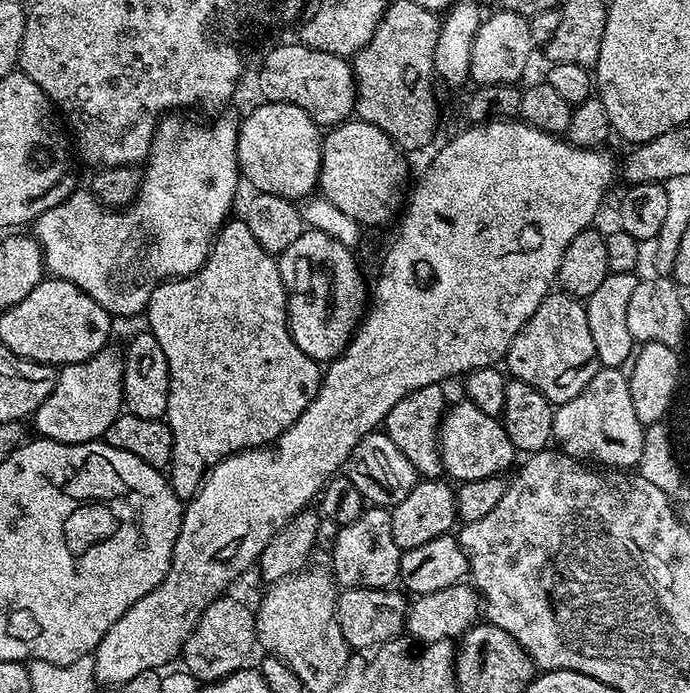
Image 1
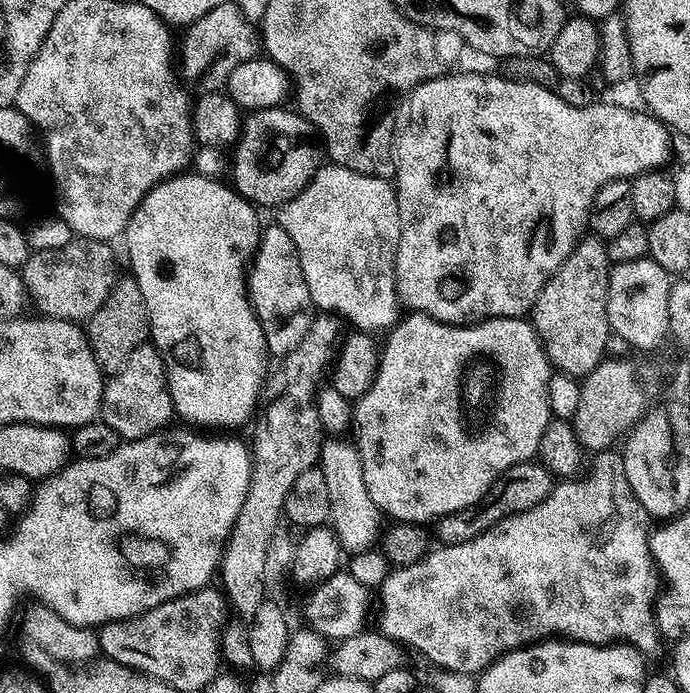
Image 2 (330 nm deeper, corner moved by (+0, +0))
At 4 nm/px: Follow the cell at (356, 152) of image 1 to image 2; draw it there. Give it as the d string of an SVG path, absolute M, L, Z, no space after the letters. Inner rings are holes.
M281 106L248 112L242 120L240 138L234 145L236 158L234 154L230 164L231 183L245 200L261 209L275 209L290 202L322 167L322 152L319 147L316 149L304 140L291 140L288 137L313 135L312 123L301 116L299 111L287 112L286 109L287 107Z

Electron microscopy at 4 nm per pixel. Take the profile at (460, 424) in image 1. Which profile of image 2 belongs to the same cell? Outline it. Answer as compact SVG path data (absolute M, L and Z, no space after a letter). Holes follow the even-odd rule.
M412 312L405 315L387 336L388 341L382 344L380 365L374 382L370 390L354 404L354 443L360 451L362 478L366 481L366 491L370 493L370 498L374 498L374 506L378 506L385 517L393 516L392 520L401 525L424 526L427 520L435 522L441 516L466 510L466 506L474 506L474 502L481 500L486 490L490 490L490 486L494 486L494 482L503 472L510 470L510 466L529 463L539 453L540 436L554 419L548 401L548 383L554 369L536 336L536 329L527 319L519 316L494 316L490 320L461 326L443 324L425 312Z

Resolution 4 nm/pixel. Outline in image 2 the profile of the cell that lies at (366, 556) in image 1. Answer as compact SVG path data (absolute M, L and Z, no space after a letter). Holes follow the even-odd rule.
M328 438L320 446L318 466L326 477L326 487L330 493L330 527L340 540L345 553L366 552L373 547L376 539L382 536L382 513L374 506L374 498L366 491L366 481L362 478L360 451L355 443L344 441L344 438Z

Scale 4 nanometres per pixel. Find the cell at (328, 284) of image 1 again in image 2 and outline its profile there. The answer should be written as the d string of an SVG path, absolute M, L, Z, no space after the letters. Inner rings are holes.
M272 222L269 228L267 225L261 231L260 245L256 248L246 275L248 297L262 326L268 355L283 358L294 350L294 346L298 346L298 342L302 342L302 338L306 338L306 330L310 330L314 319L314 305L310 298L310 286L306 286L306 278L302 274L298 250L294 242L290 242L290 234L282 230L279 222Z

